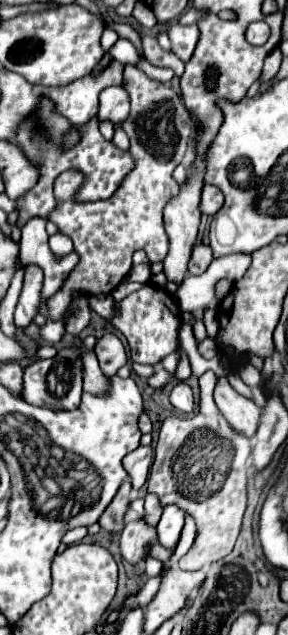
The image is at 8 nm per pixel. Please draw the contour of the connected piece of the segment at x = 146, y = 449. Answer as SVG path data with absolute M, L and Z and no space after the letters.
M139 446L123 458L123 468L131 476L133 490L139 490L145 484L151 462L153 462L153 448L151 446Z

